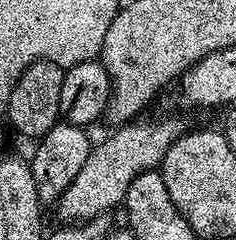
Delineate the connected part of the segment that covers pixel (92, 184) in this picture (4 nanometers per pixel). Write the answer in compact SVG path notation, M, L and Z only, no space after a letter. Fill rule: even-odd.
M167 116L164 120L143 120L128 122L116 127L112 136L96 143L91 149L89 158L85 158L85 166L73 182L63 191L57 203L55 212L63 222L86 222L94 216L101 216L124 203L129 182L142 172L158 169L163 163L169 146L178 140L185 131L185 125L175 116ZM140 123L140 124L139 124Z

